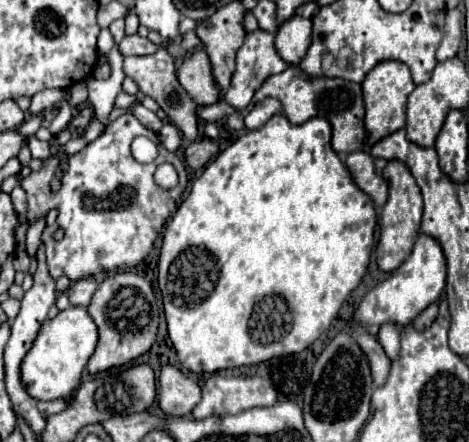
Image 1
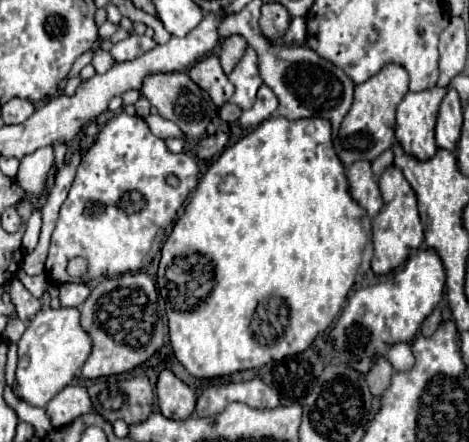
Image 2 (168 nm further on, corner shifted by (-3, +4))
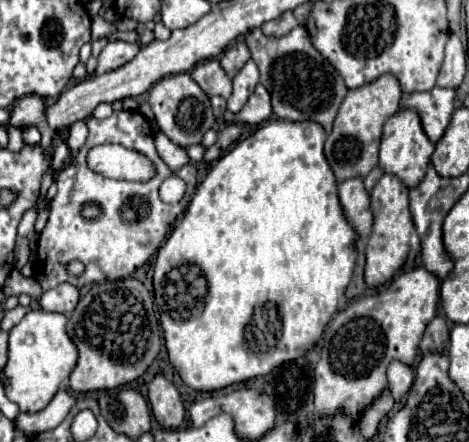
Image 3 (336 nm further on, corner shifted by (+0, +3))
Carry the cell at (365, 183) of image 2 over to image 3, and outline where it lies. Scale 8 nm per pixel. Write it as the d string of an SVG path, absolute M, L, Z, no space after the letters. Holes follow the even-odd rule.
M352 177L340 183L338 187L340 203L346 213L346 219L354 225L356 233L366 237L372 227L372 209L370 209L370 193L364 187L362 177Z

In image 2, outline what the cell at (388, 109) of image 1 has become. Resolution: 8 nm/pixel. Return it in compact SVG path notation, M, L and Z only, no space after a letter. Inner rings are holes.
M387 64L379 74L355 86L353 106L341 122L337 142L333 142L333 148L345 166L355 164L359 160L373 162L381 152L389 150L395 144L395 108L407 92L409 76L405 68L397 64Z

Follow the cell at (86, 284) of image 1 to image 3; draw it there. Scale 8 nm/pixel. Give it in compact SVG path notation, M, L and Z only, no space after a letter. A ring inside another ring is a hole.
M62 283L62 285L46 291L40 297L40 307L44 311L56 311L56 313L70 315L74 311L74 307L78 305L78 301L80 301L78 289L70 283Z

